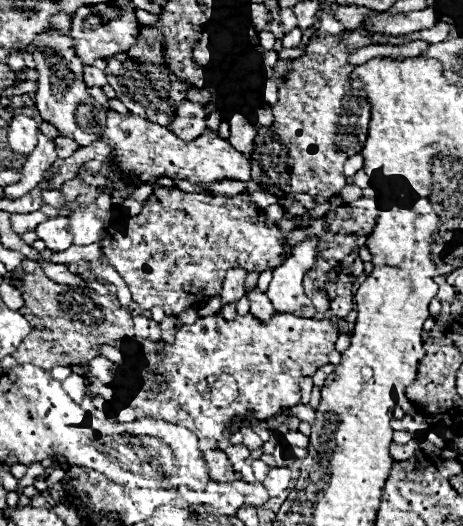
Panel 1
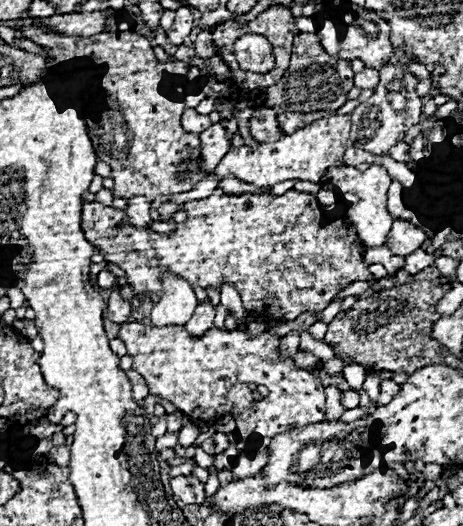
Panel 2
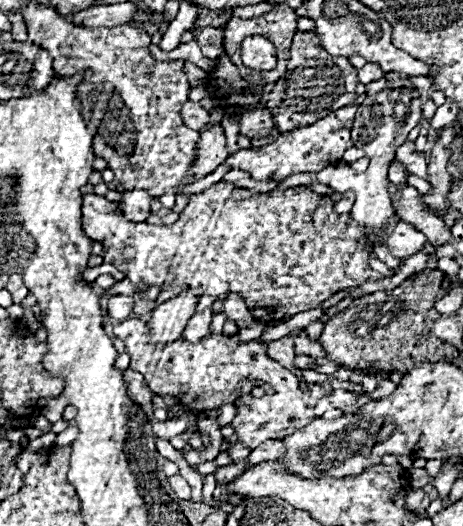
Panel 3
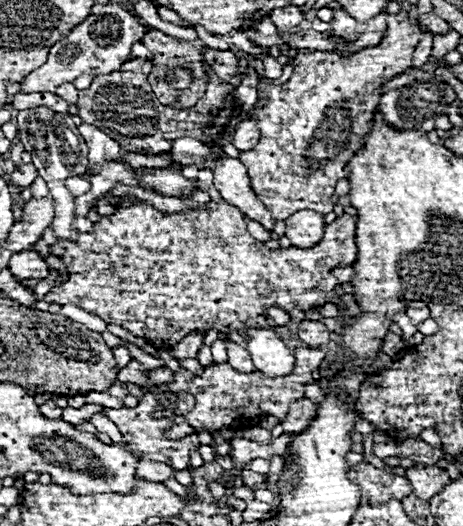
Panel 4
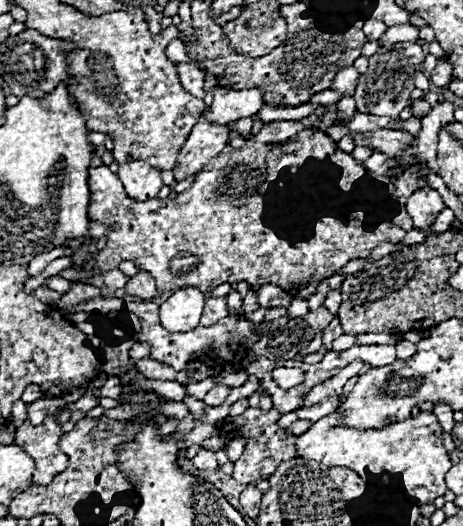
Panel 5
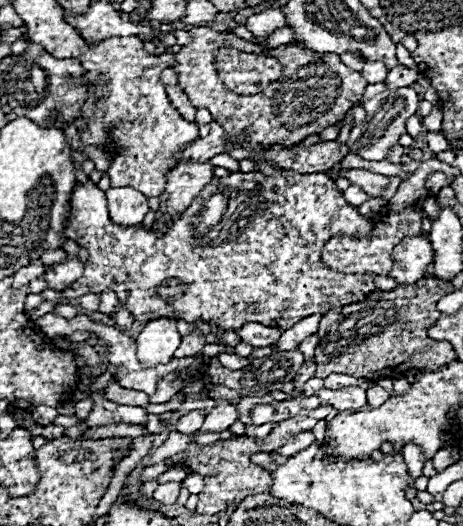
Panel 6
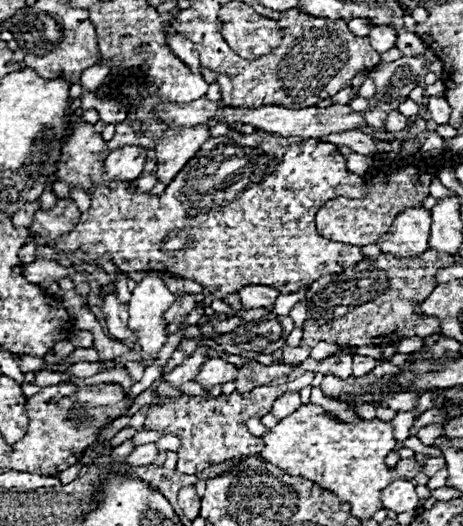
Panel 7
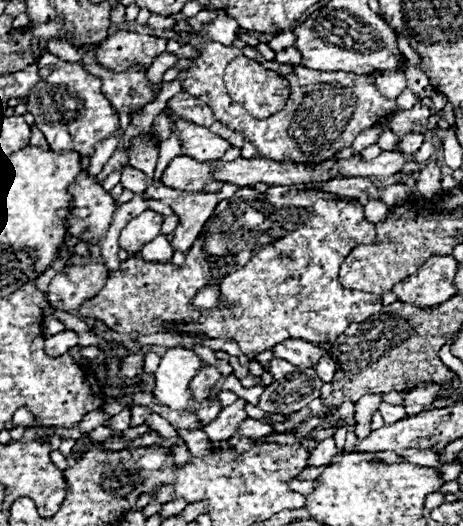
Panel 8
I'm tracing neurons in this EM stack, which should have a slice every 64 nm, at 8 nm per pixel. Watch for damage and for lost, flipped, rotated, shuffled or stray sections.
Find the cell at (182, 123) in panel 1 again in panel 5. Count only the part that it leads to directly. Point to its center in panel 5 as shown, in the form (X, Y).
(230, 105)

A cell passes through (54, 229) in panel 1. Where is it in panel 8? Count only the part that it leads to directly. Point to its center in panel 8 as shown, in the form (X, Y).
(434, 284)

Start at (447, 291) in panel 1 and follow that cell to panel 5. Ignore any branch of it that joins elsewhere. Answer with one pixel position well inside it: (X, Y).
(36, 267)

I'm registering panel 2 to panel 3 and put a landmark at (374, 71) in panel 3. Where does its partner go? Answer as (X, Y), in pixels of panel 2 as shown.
(371, 74)

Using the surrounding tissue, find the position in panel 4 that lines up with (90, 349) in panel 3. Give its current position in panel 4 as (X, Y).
(342, 374)

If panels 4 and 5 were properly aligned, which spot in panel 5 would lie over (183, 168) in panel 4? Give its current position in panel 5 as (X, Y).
(261, 112)

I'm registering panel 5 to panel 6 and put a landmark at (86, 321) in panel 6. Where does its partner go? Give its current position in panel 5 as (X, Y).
(108, 300)

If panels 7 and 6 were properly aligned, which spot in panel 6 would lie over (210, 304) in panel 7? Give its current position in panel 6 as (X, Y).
(218, 346)

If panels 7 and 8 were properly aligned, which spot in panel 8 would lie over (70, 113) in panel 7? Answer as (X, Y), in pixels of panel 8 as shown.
(86, 180)

